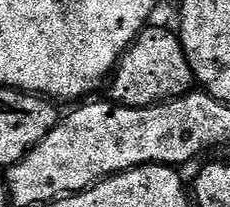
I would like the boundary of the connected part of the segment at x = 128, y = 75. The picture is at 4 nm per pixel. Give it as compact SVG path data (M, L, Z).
M154 26L144 28L115 65L115 71L109 80L109 88L110 84L110 103L120 104L126 108L148 108L154 104L166 104L169 100L176 100L193 91L196 87L195 75L189 66L189 58L185 58L185 50L179 40L178 31L171 29L170 32L167 28L154 28Z

